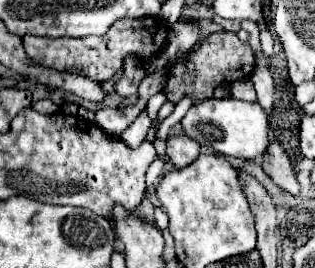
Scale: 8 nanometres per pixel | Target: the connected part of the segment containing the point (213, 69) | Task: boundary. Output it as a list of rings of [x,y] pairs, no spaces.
[[[217,32],[207,36],[197,50],[189,54],[187,60],[177,62],[169,68],[169,80],[165,86],[165,94],[169,102],[179,102],[183,96],[189,96],[193,104],[213,96],[213,90],[221,84],[231,84],[235,80],[245,80],[253,72],[253,50],[247,42],[241,42],[235,32]]]

